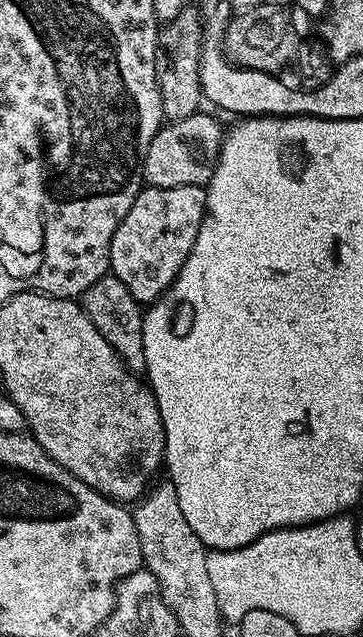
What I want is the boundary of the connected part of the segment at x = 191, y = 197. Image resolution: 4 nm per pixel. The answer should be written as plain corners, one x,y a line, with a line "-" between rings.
192,184
191,186
171,186
170,188
150,188
148,186
142,187
138,192
135,202
131,206
131,210
127,210
127,214
119,222
119,226
115,230
115,234
111,238
111,250
109,251
109,272
119,278
119,282
123,282
123,286
127,286
127,290
131,290
131,294
137,299
138,304
148,306
161,299
166,292
169,291
174,280
177,279
179,270
187,258
191,254
191,248
195,246
195,238
199,234
199,226
205,217
205,194
206,189
200,184

